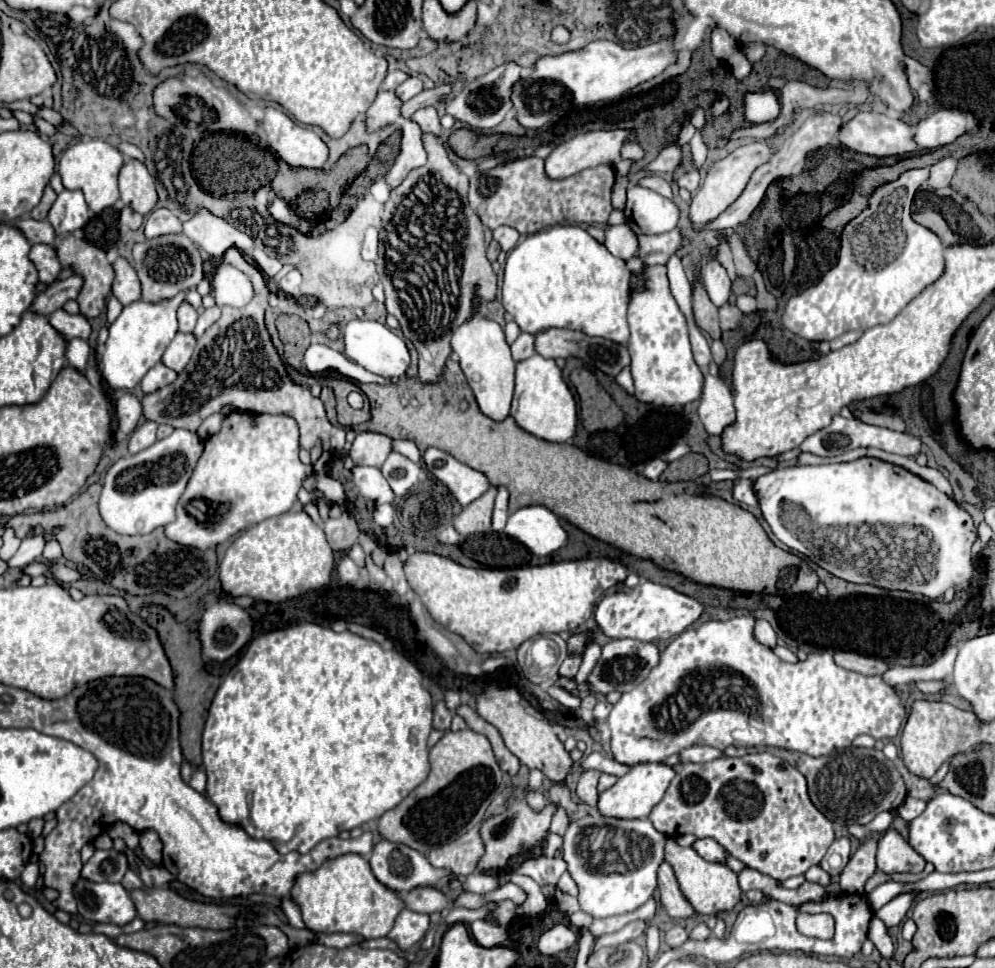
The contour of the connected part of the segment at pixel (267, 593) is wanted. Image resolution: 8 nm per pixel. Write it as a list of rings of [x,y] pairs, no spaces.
[[[289,511],[287,515],[279,515],[279,519],[265,519],[255,527],[243,531],[225,551],[225,557],[219,563],[219,579],[221,587],[231,595],[249,595],[267,603],[279,603],[297,595],[303,595],[313,589],[323,589],[331,581],[333,569],[333,551],[325,539],[323,529],[313,523],[313,519],[305,511]]]

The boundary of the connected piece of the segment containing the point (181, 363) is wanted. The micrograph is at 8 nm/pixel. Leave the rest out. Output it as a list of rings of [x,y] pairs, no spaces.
[[[177,333],[175,339],[169,343],[169,347],[163,353],[163,363],[173,371],[183,371],[183,367],[189,363],[195,349],[195,335],[193,333]]]

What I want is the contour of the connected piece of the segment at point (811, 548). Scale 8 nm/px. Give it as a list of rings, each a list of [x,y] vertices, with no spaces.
[[[873,457],[817,467],[779,467],[755,479],[755,489],[763,517],[775,537],[789,549],[849,583],[871,583],[883,589],[911,591],[937,599],[949,587],[965,589],[975,573],[971,545],[977,539],[977,531],[971,515],[931,483],[903,467]]]

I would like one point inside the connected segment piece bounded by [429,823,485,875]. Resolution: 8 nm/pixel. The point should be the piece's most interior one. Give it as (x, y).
(462, 855)

